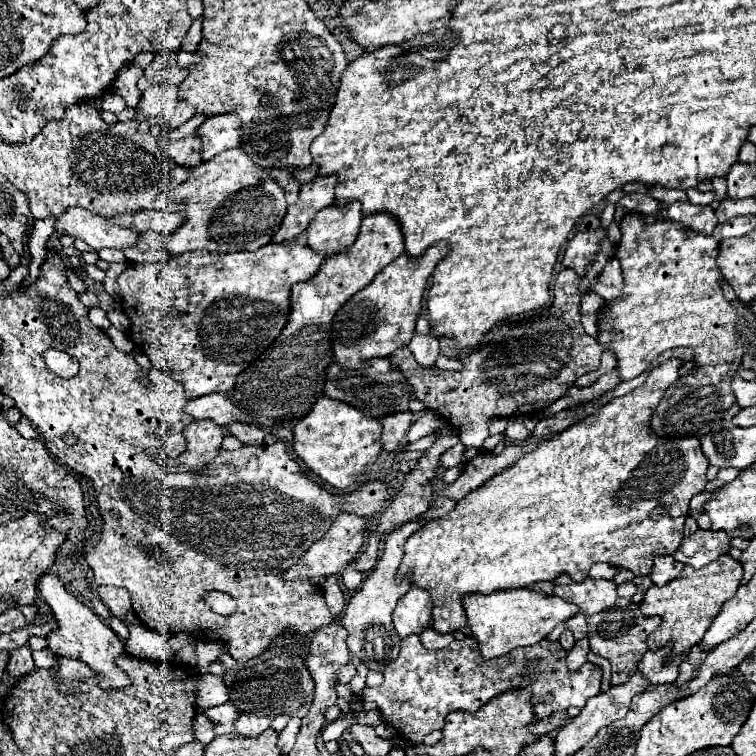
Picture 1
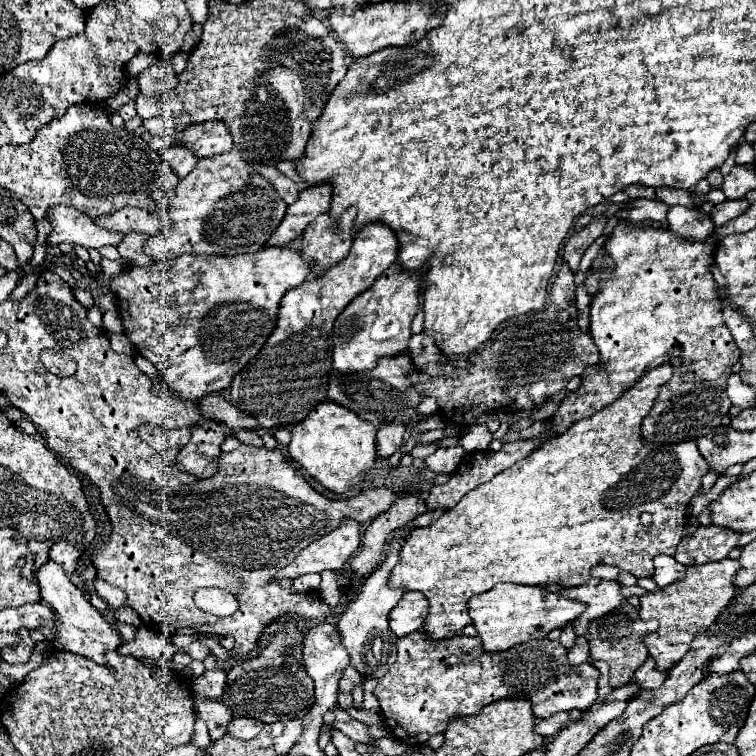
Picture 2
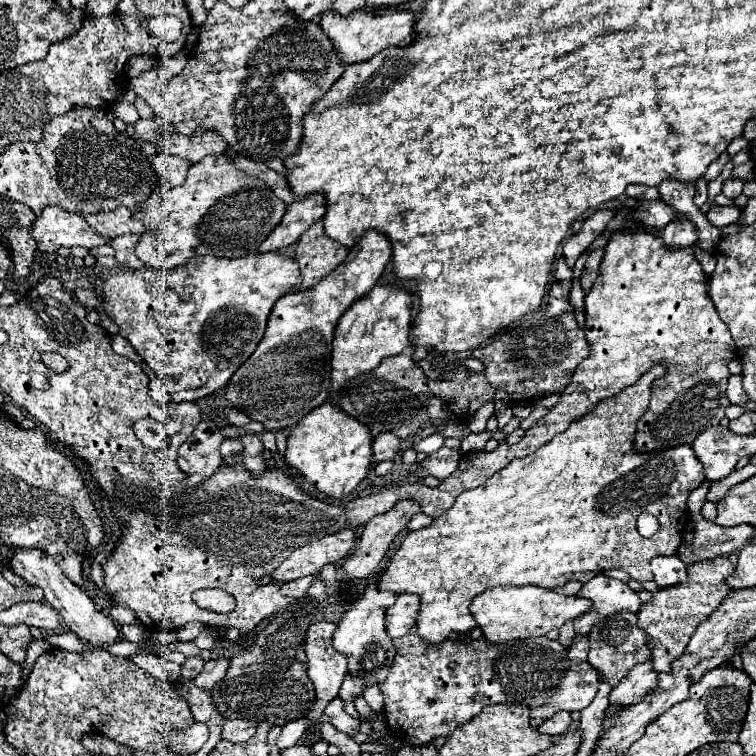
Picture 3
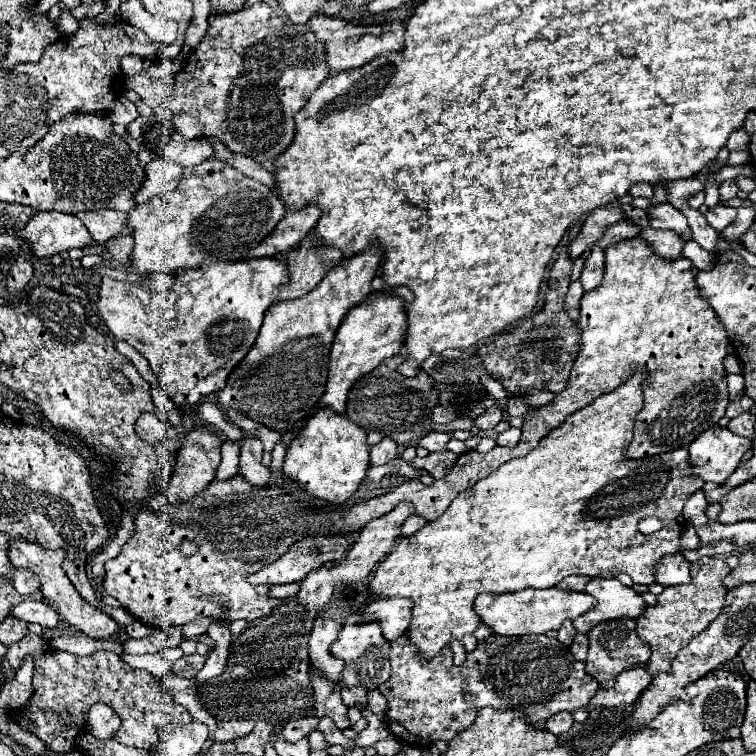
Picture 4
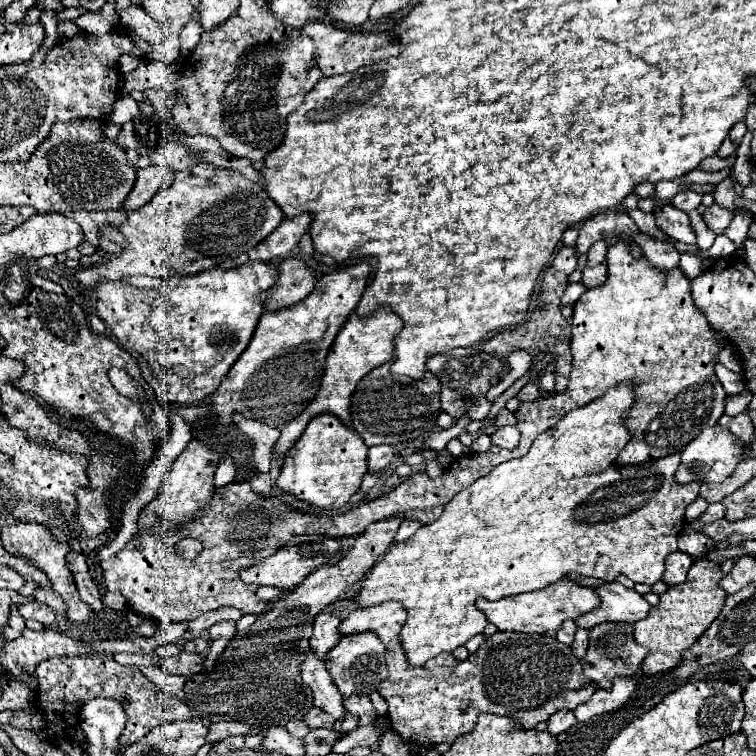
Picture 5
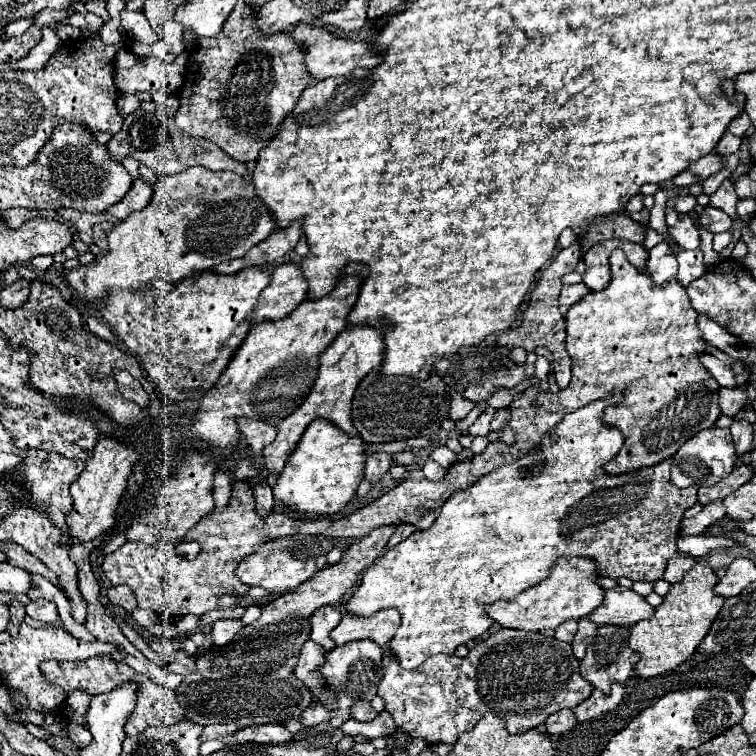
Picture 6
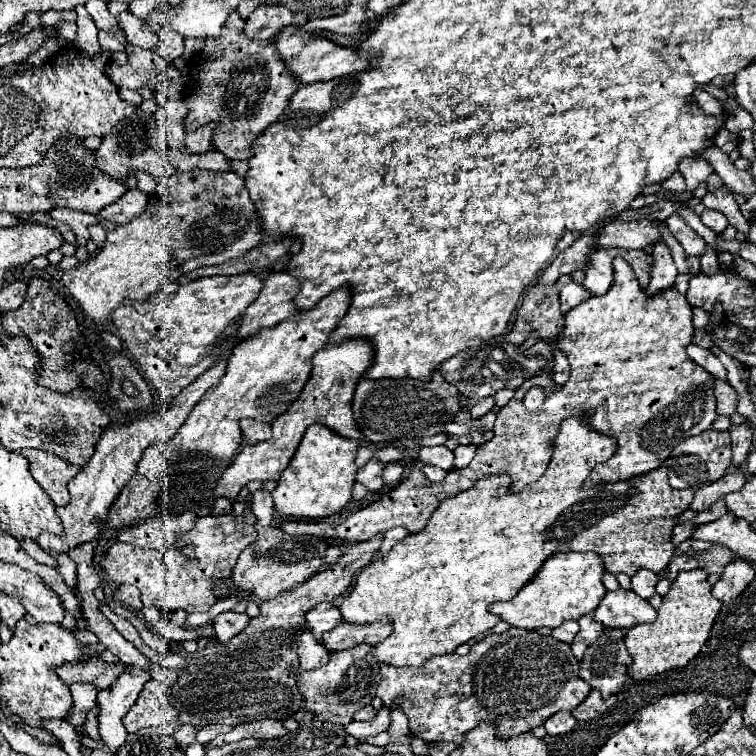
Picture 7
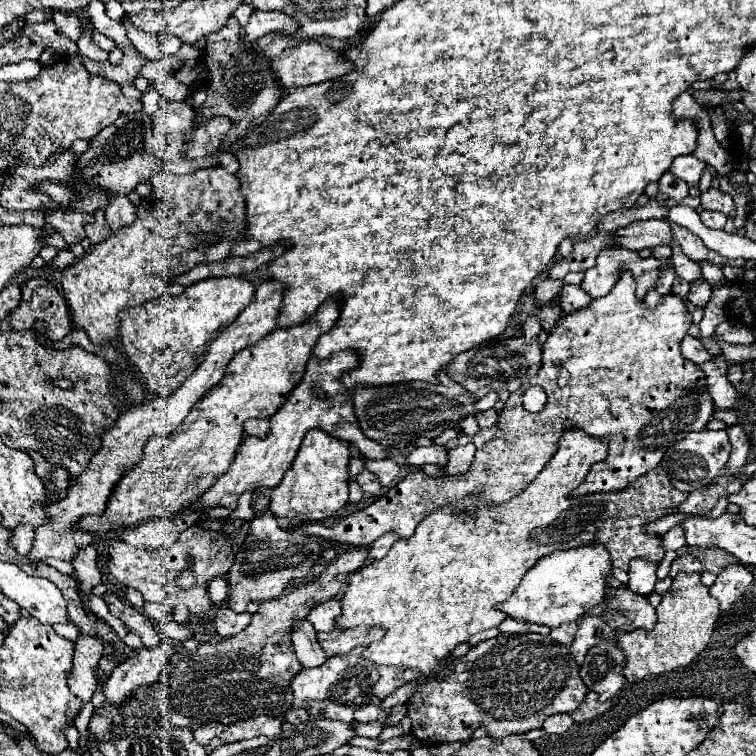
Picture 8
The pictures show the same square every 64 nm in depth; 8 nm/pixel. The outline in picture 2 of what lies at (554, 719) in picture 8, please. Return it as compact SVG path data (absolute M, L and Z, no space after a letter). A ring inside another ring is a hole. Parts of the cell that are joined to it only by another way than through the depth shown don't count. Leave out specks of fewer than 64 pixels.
M558 712L556 716L550 716L546 720L540 720L534 726L534 732L540 734L540 736L544 736L544 738L552 738L552 736L556 736L568 724L568 720L570 720L568 712Z

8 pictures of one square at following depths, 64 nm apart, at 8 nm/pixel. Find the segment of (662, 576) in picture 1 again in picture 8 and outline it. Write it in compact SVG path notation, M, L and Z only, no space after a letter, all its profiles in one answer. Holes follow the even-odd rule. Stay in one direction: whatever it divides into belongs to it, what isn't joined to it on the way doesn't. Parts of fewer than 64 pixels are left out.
M678 556L678 558L672 562L670 576L674 578L680 570L682 570L682 572L702 572L702 564L700 564L694 556Z

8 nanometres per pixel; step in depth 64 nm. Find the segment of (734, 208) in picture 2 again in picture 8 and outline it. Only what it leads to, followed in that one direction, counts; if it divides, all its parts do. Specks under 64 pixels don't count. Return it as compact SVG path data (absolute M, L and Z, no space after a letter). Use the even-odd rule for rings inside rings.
M704 210L704 212L700 214L700 218L702 218L702 222L704 222L708 228L716 228L716 230L724 228L724 224L726 224L726 216L724 216L722 212Z

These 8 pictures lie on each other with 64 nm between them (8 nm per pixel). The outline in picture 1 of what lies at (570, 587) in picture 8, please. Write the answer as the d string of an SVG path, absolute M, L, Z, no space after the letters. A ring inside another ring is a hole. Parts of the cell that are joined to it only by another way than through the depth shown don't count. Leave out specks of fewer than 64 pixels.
M526 588L498 590L492 594L466 594L462 596L462 604L466 610L470 636L478 642L484 658L496 658L514 648L538 644L552 632L556 624L566 622L576 614L576 604Z

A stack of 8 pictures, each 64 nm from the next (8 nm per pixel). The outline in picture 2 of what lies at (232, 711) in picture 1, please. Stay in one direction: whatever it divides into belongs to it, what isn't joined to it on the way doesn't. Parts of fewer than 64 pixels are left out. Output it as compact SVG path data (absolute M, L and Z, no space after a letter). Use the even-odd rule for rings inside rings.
M194 696L194 708L196 708L196 714L208 724L212 742L226 734L228 724L232 720L232 712L228 712L226 704L218 700L206 700L200 696Z

